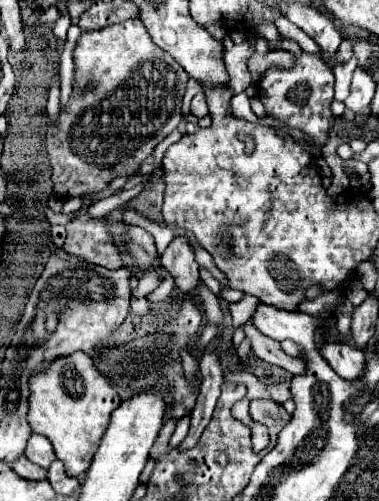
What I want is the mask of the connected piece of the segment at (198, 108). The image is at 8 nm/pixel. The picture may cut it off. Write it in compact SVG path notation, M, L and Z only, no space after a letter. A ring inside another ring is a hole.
M195 95L193 97L193 101L191 101L190 112L195 115L195 117L205 117L205 115L209 115L209 107L207 107L207 99L205 99L205 95Z

